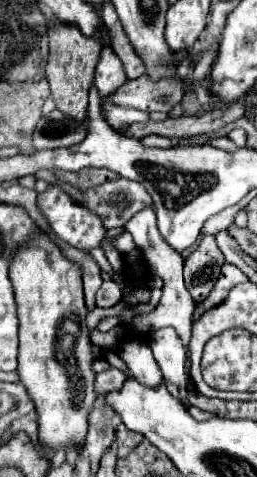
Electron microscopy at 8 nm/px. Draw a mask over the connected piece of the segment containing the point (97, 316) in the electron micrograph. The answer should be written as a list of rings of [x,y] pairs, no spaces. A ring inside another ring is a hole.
[[[124,299],[120,300],[118,304],[110,308],[94,308],[94,310],[90,311],[86,317],[86,323],[89,329],[89,334],[98,325],[98,322],[100,322],[102,318],[117,316],[121,311],[126,308],[129,308],[129,305],[125,302]]]

